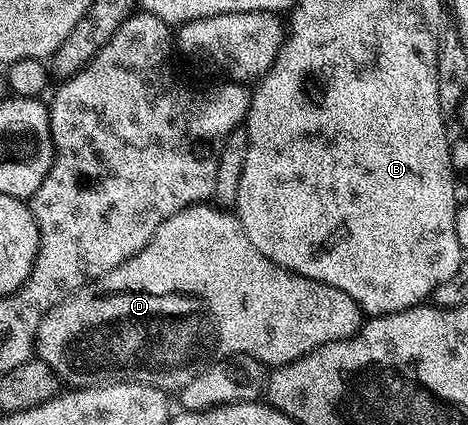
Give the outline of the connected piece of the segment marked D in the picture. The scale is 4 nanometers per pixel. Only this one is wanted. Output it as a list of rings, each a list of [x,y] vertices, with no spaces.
[[[204,202],[195,203],[192,207],[167,217],[167,221],[163,221],[163,225],[159,225],[159,229],[155,229],[151,241],[147,241],[147,245],[143,245],[143,249],[139,249],[139,253],[135,253],[135,257],[123,261],[123,265],[111,269],[111,273],[94,279],[85,287],[80,287],[63,302],[56,303],[45,314],[39,325],[35,355],[36,358],[44,361],[57,379],[69,389],[95,387],[98,386],[99,381],[104,381],[105,383],[142,383],[159,387],[166,393],[177,393],[180,392],[183,385],[187,385],[187,381],[191,381],[191,377],[195,377],[206,365],[217,359],[226,359],[232,355],[250,355],[270,368],[282,367],[284,363],[290,363],[315,349],[319,349],[319,345],[350,339],[361,328],[362,322],[361,306],[351,297],[347,297],[347,293],[343,293],[343,289],[335,289],[335,285],[327,285],[323,281],[315,281],[311,277],[297,275],[294,271],[288,271],[287,268],[279,266],[275,261],[263,257],[263,253],[259,253],[259,249],[255,249],[255,245],[251,245],[251,237],[247,237],[243,225],[232,210],[222,209],[220,206]]]

